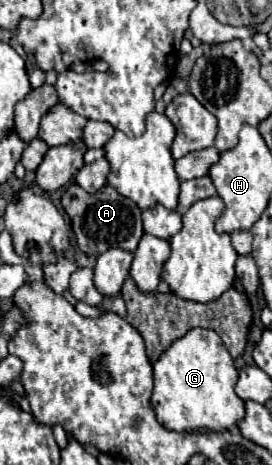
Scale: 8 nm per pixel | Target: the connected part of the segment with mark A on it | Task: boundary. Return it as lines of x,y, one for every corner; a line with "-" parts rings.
70,184
66,188
66,192
62,194
60,202
62,202
62,208
66,210
66,214
70,218
72,232
76,236
76,244
82,252
98,256
110,248
122,248
128,252
136,250
138,240
144,234
140,208
132,200
120,196
110,184
106,184
96,194
88,194
78,184

